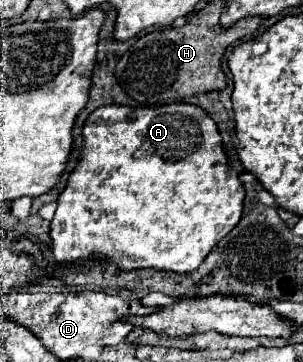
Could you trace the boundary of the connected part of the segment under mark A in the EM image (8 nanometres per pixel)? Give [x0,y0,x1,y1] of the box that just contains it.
[50,102,244,274]

